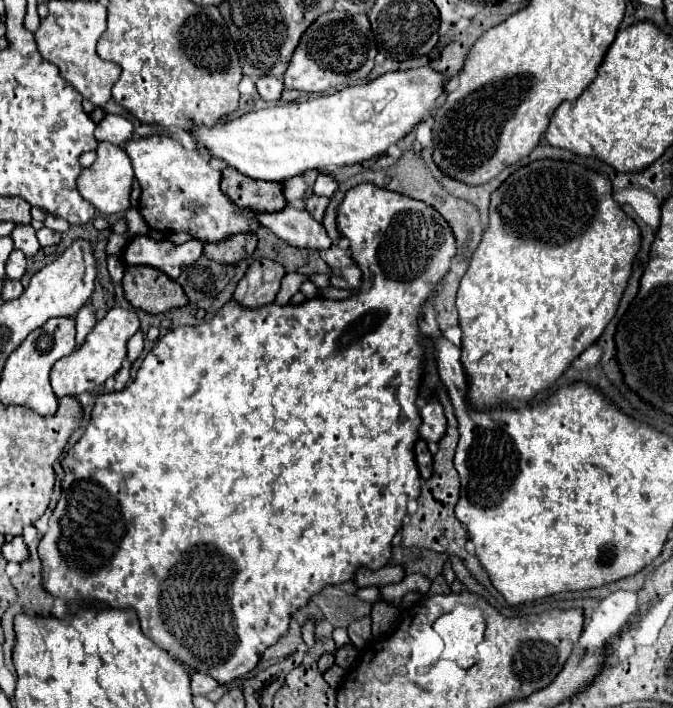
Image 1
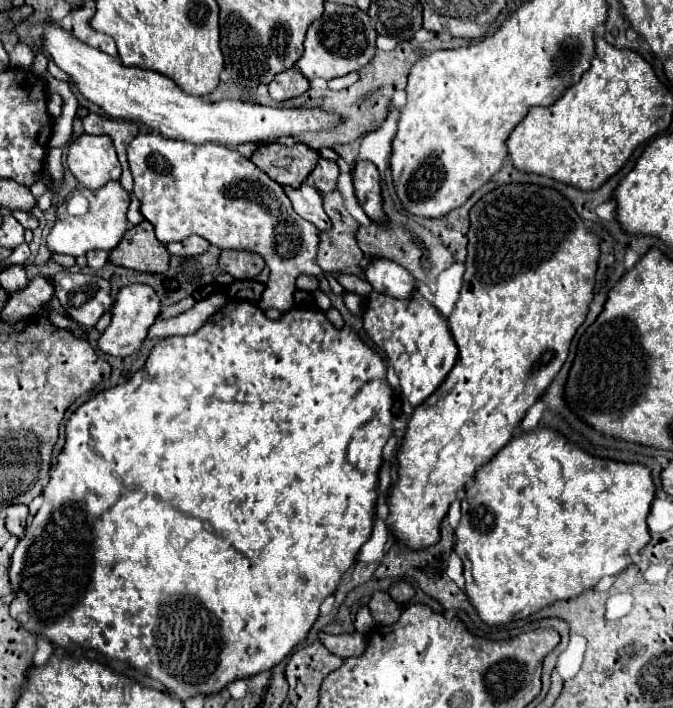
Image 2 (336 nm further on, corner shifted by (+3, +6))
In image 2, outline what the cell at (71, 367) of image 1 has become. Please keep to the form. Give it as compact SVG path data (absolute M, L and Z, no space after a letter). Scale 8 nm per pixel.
M126 285L120 289L120 293L116 295L114 301L114 309L112 309L112 323L110 327L102 333L98 347L104 353L116 355L116 357L128 357L132 353L136 353L142 345L142 341L148 335L150 325L156 321L156 317L160 315L160 297L156 295L156 291L148 285Z

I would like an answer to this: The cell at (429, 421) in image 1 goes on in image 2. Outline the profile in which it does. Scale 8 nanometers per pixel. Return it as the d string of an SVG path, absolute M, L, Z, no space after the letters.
M414 291L414 297L406 301L384 293L370 293L364 301L362 319L366 335L386 353L388 363L398 373L402 395L410 401L412 407L428 399L456 363L458 349L452 341L446 317L440 315L436 307L418 291Z

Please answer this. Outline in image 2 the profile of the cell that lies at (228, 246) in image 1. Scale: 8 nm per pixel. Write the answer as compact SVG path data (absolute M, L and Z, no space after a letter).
M222 251L220 269L234 279L254 279L264 269L264 259L250 251Z

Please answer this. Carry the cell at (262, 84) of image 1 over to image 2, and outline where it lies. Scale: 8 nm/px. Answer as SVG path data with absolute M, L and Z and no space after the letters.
M292 67L288 71L282 71L280 75L274 77L274 81L268 85L270 97L274 101L286 101L292 97L298 97L310 89L308 79L300 73L300 69Z

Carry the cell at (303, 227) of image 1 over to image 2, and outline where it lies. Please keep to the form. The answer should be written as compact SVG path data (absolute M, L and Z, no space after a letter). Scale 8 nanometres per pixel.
M304 181L300 187L284 187L284 191L286 191L288 199L292 201L294 211L296 211L302 219L306 219L306 221L310 221L312 225L316 225L318 231L328 229L330 221L328 221L328 215L324 213L322 197L320 197L320 193L318 193L312 185L308 185L308 183Z

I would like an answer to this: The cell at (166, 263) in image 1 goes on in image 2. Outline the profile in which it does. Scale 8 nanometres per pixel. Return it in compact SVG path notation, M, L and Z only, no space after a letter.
M190 235L188 239L182 239L180 243L170 243L170 245L168 245L168 251L174 253L174 255L192 257L192 255L204 253L208 247L210 247L210 243L208 243L204 237L200 237L200 235Z

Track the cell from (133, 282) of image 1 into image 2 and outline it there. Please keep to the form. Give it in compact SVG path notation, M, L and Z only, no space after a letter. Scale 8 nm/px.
M146 219L134 225L132 229L128 229L122 241L118 243L118 247L114 247L108 257L108 261L114 265L122 265L136 271L148 271L148 273L166 271L168 259L170 255L166 247L156 239L152 223Z

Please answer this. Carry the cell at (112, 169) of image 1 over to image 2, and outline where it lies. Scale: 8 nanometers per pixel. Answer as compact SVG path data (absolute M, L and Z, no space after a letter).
M82 133L68 143L66 165L88 189L100 189L120 177L122 167L108 135Z

